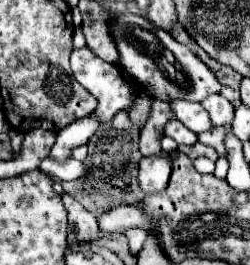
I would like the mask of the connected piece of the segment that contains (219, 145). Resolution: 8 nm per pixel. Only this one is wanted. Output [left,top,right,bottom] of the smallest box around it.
[198,127,228,157]

